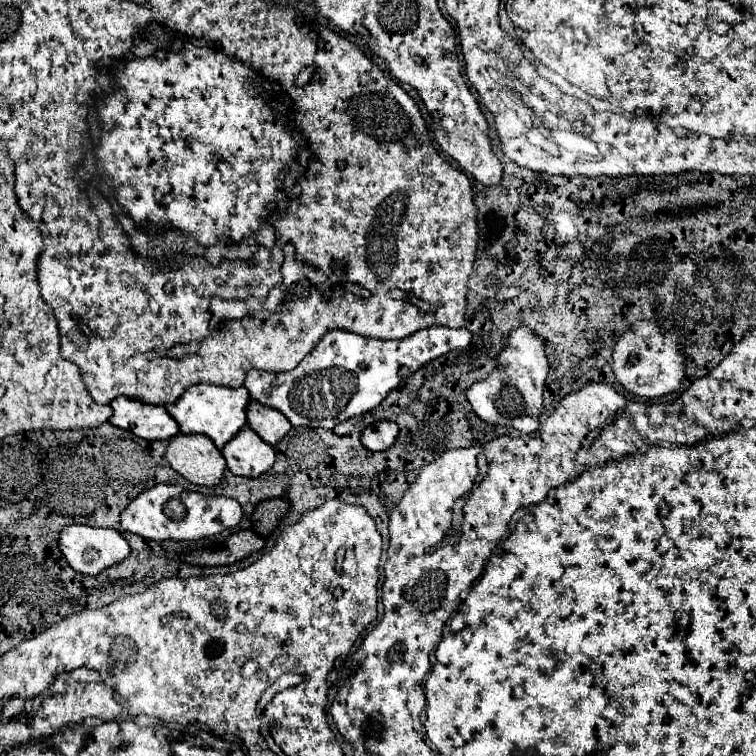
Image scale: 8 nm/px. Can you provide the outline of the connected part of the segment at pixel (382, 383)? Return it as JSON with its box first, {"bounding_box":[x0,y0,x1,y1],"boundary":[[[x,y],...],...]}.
{"bounding_box":[244,327,470,429],"boundary":[[[428,327],[400,341],[380,341],[336,329],[330,331],[296,369],[288,373],[264,373],[252,369],[244,387],[258,403],[282,411],[294,427],[332,429],[342,421],[376,409],[390,391],[424,363],[454,349],[468,349],[470,337],[468,329]]]}

